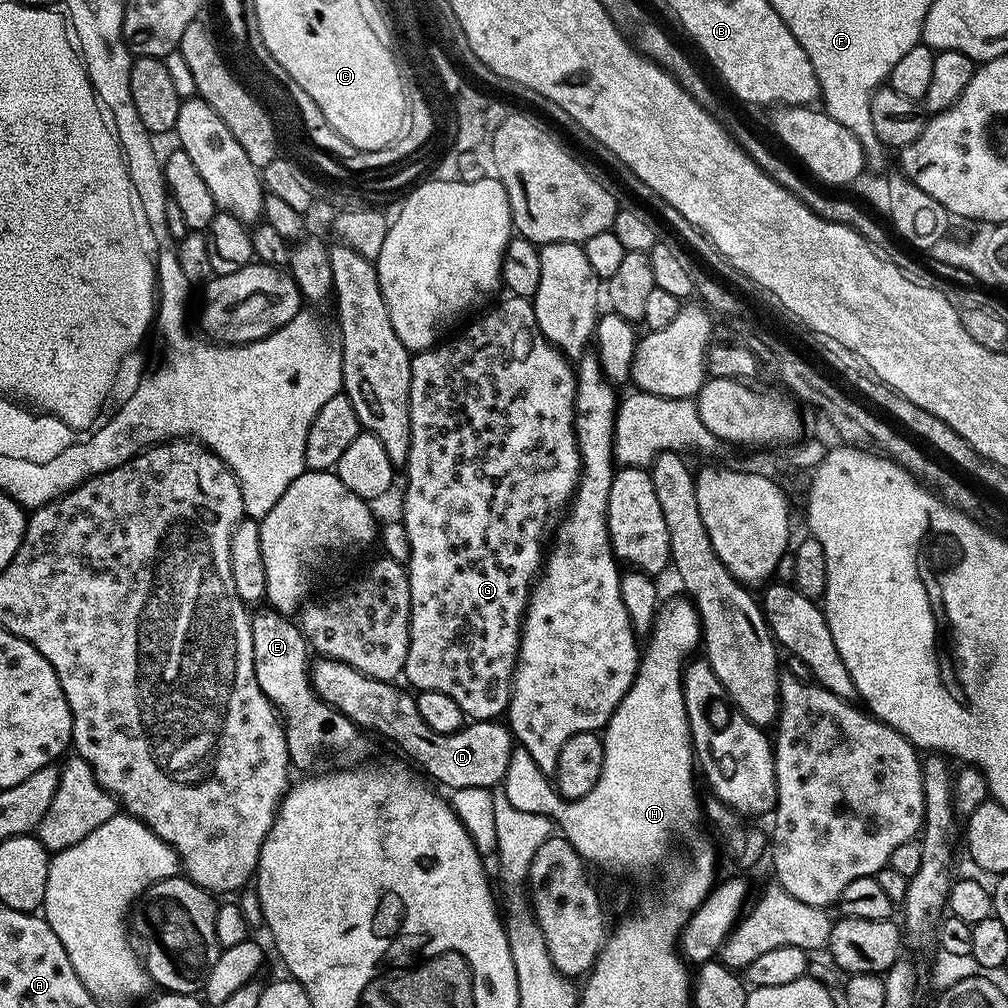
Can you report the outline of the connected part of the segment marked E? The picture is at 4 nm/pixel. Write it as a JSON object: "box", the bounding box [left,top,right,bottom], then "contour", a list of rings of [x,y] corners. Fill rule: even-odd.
{"box":[251,606,369,774],"contour":[[[260,606],[251,613],[252,637],[254,638],[254,674],[262,694],[274,705],[284,726],[284,737],[288,743],[288,759],[293,769],[301,768],[301,773],[312,774],[317,770],[354,768],[369,759],[368,740],[361,729],[350,718],[334,710],[312,689],[310,675],[310,645],[300,633],[299,627],[292,624],[287,615],[271,606]]]}

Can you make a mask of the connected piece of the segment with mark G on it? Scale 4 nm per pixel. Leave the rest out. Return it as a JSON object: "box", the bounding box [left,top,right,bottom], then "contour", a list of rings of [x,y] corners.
{"box":[402,295,581,722],"contour":[[[509,295],[507,299],[497,308],[489,307],[489,312],[477,324],[470,325],[461,336],[453,335],[435,348],[415,353],[410,370],[410,454],[406,465],[408,485],[404,488],[402,513],[406,535],[410,538],[406,561],[410,582],[410,638],[402,676],[409,680],[407,683],[413,689],[422,692],[438,690],[448,695],[453,702],[458,702],[465,717],[472,722],[496,720],[507,713],[512,693],[512,671],[516,668],[516,655],[520,649],[520,626],[524,623],[528,596],[542,567],[540,543],[549,539],[554,521],[567,509],[581,474],[580,451],[576,445],[576,373],[573,365],[543,336],[535,318],[533,301],[514,295]]]}

